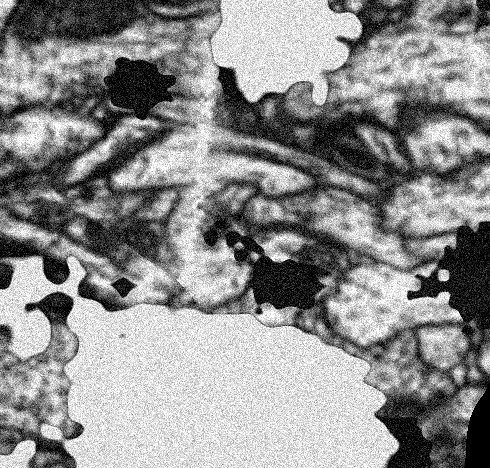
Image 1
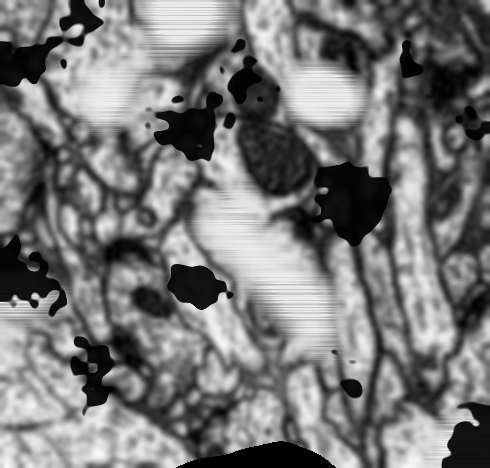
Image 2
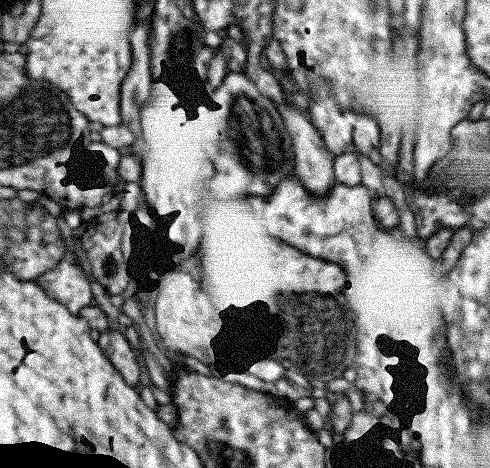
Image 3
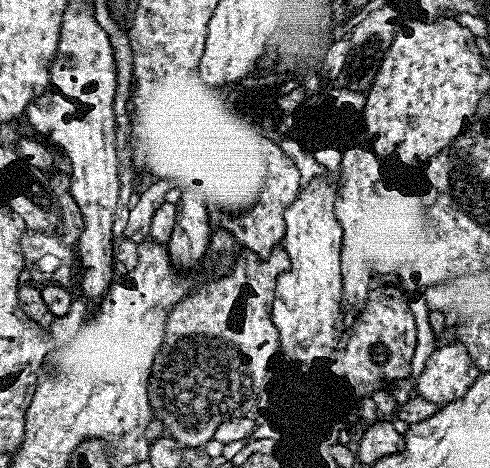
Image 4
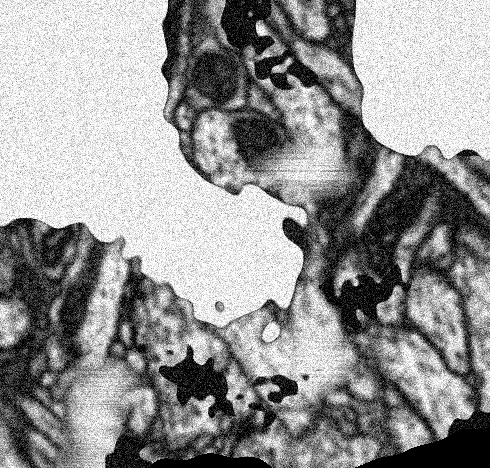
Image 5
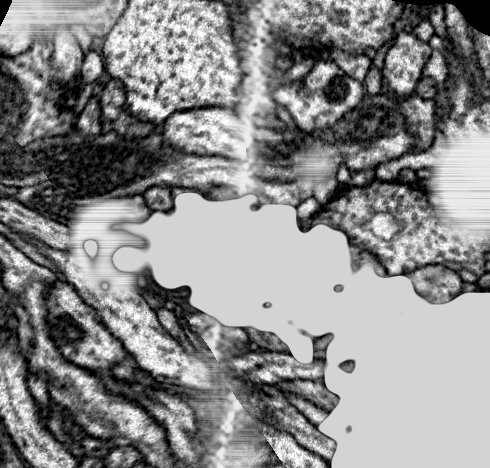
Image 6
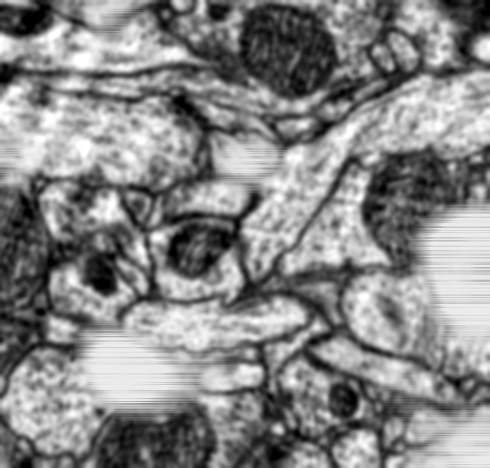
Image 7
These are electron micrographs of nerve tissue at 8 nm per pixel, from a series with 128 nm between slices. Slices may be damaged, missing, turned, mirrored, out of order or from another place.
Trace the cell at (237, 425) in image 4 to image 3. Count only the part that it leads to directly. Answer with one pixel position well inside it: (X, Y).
(265, 369)

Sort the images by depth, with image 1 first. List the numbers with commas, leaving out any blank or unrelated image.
1, 5, 6, 2, 4, 3, 7

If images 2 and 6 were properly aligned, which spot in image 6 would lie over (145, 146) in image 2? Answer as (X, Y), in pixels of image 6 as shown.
(226, 162)

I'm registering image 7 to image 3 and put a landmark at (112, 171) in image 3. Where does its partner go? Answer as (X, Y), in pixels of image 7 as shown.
(223, 374)

